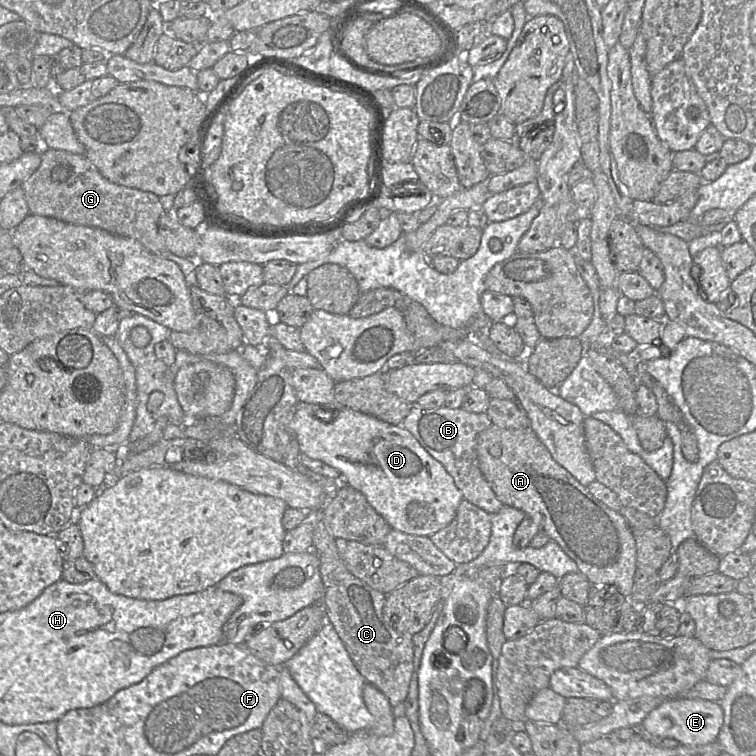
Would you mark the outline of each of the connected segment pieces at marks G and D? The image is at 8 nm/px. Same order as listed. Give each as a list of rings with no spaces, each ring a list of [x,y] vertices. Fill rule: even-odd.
[[[45,149],[39,167],[21,187],[32,215],[100,228],[114,235],[135,239],[158,256],[162,257],[162,252],[167,253],[165,240],[158,229],[159,218],[165,211],[160,197],[109,181],[85,155]]]
[[[298,403],[288,430],[298,442],[301,453],[338,470],[341,480],[361,492],[393,530],[430,537],[454,520],[464,499],[443,465],[402,426],[350,408],[335,410],[328,406]]]

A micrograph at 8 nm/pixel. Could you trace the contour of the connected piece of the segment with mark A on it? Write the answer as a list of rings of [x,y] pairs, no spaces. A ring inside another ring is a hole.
[[[494,424],[491,425],[478,436],[477,454],[484,478],[503,505],[521,510],[539,523],[540,530],[559,544],[593,587],[614,586],[625,597],[630,597],[638,568],[633,531],[619,512],[610,509],[596,499],[587,487],[579,483],[553,459],[531,426],[520,429],[503,429]]]

